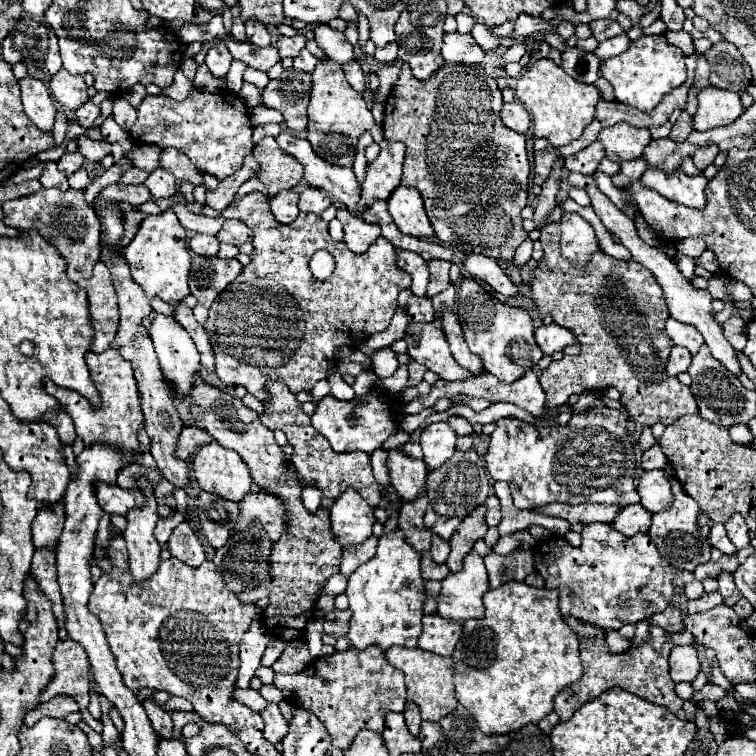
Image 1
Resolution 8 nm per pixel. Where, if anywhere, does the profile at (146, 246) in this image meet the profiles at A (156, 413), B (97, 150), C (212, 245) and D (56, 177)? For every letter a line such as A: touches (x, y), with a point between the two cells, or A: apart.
A: touches (132, 276)
B: apart
C: touches (187, 243)
D: apart

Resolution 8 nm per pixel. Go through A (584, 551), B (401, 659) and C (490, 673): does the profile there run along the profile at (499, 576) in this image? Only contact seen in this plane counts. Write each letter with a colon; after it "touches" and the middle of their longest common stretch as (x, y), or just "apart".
A: touches (533, 559)
B: apart
C: touches (506, 582)

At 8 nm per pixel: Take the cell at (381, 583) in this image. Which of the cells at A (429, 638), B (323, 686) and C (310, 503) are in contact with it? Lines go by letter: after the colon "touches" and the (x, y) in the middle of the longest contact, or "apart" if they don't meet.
A: touches (421, 630)
B: touches (367, 647)
C: apart

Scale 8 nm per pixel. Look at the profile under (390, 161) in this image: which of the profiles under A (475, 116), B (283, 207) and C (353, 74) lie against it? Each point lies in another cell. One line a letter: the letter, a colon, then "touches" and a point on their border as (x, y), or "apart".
A: touches (403, 157)
B: apart
C: apart

